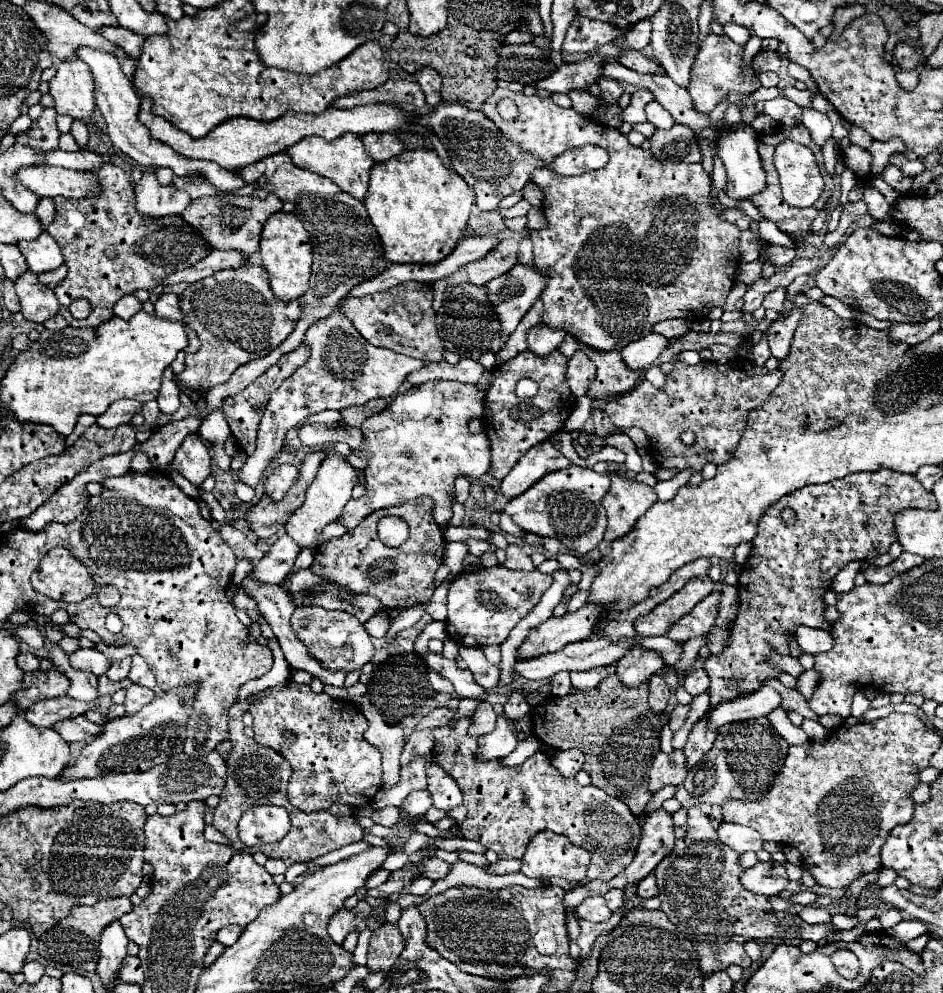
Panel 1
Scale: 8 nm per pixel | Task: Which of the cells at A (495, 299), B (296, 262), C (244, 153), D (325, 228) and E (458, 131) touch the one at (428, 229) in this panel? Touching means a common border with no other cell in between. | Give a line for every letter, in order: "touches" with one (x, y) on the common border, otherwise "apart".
A: apart
B: apart
C: touches (441, 158)
D: touches (376, 232)
E: touches (466, 184)

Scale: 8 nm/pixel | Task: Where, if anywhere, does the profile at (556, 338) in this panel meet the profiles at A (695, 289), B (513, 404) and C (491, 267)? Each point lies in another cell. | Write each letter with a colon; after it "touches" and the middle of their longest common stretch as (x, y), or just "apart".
A: touches (558, 327)
B: touches (542, 356)
C: apart

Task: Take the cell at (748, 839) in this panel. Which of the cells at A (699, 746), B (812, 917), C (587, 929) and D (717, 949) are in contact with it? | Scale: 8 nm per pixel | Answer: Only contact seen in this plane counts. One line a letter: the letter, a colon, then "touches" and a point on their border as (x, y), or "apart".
A: apart
B: apart
C: apart
D: touches (724, 843)

